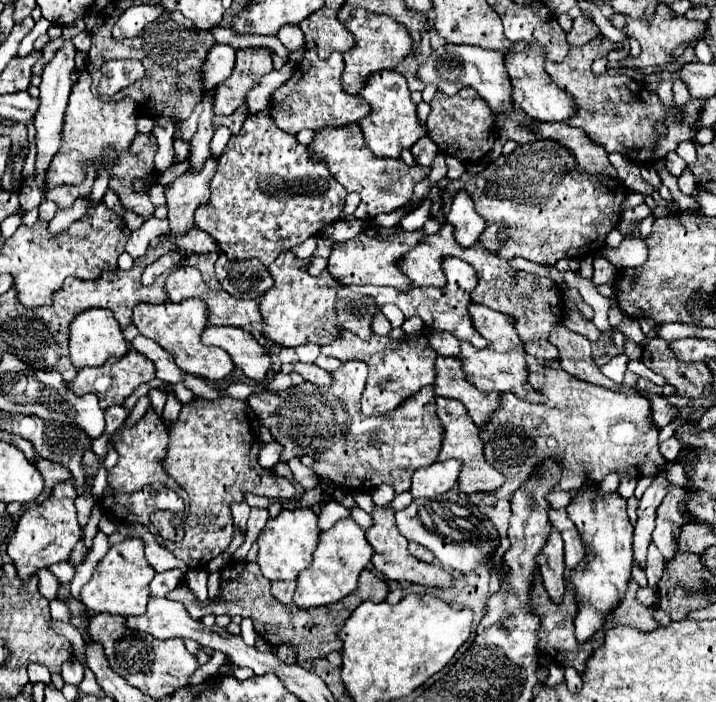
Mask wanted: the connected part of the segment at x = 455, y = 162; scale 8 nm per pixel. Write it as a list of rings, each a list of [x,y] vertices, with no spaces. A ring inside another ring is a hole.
[[[447,156],[447,168],[449,168],[449,172],[447,172],[447,176],[451,178],[451,180],[457,180],[457,178],[461,178],[461,174],[467,170],[467,162],[465,160],[461,160],[459,156]]]

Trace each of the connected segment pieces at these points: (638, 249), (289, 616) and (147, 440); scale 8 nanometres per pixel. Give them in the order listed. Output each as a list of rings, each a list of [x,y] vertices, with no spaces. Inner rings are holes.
[[[633,238],[633,240],[625,240],[621,250],[605,246],[605,256],[613,264],[621,264],[625,268],[637,268],[647,258],[647,246],[645,246],[645,242],[641,238]]]
[[[239,562],[239,580],[235,580],[235,584],[231,584],[229,588],[223,588],[221,592],[221,602],[217,604],[209,604],[209,606],[201,606],[187,584],[179,584],[173,592],[167,594],[169,600],[177,600],[185,606],[185,610],[189,612],[191,618],[203,618],[205,614],[227,614],[227,616],[243,616],[243,618],[251,618],[255,624],[255,630],[261,638],[265,638],[265,642],[269,642],[271,646],[289,642],[297,648],[297,662],[309,662],[309,660],[317,660],[317,658],[325,658],[329,652],[337,652],[341,650],[341,640],[337,638],[337,630],[341,628],[341,622],[345,622],[345,618],[349,618],[349,614],[365,600],[371,602],[385,602],[389,594],[389,588],[385,584],[383,578],[379,578],[377,574],[373,574],[371,570],[363,570],[359,576],[359,586],[353,594],[349,594],[347,598],[343,598],[341,602],[329,604],[327,612],[325,606],[323,608],[313,608],[313,610],[301,610],[295,604],[281,604],[277,602],[277,598],[271,594],[271,586],[269,580],[261,574],[257,564],[251,562]]]
[[[151,408],[135,426],[117,430],[111,440],[115,442],[115,450],[119,454],[117,466],[107,472],[107,482],[113,490],[133,492],[133,490],[141,490],[143,486],[147,486],[151,482],[163,482],[165,486],[169,486],[173,490],[181,490],[179,484],[163,468],[163,460],[167,456],[167,444],[169,444],[169,432],[165,428],[163,420]]]

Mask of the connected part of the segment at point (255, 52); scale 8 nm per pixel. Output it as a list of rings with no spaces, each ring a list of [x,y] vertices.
[[[245,48],[237,50],[237,62],[233,74],[223,80],[215,90],[215,114],[233,114],[245,100],[247,94],[261,82],[265,74],[273,70],[271,48]]]

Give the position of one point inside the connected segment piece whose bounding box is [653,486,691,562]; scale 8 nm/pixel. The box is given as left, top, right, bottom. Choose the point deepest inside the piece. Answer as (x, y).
(671, 515)

